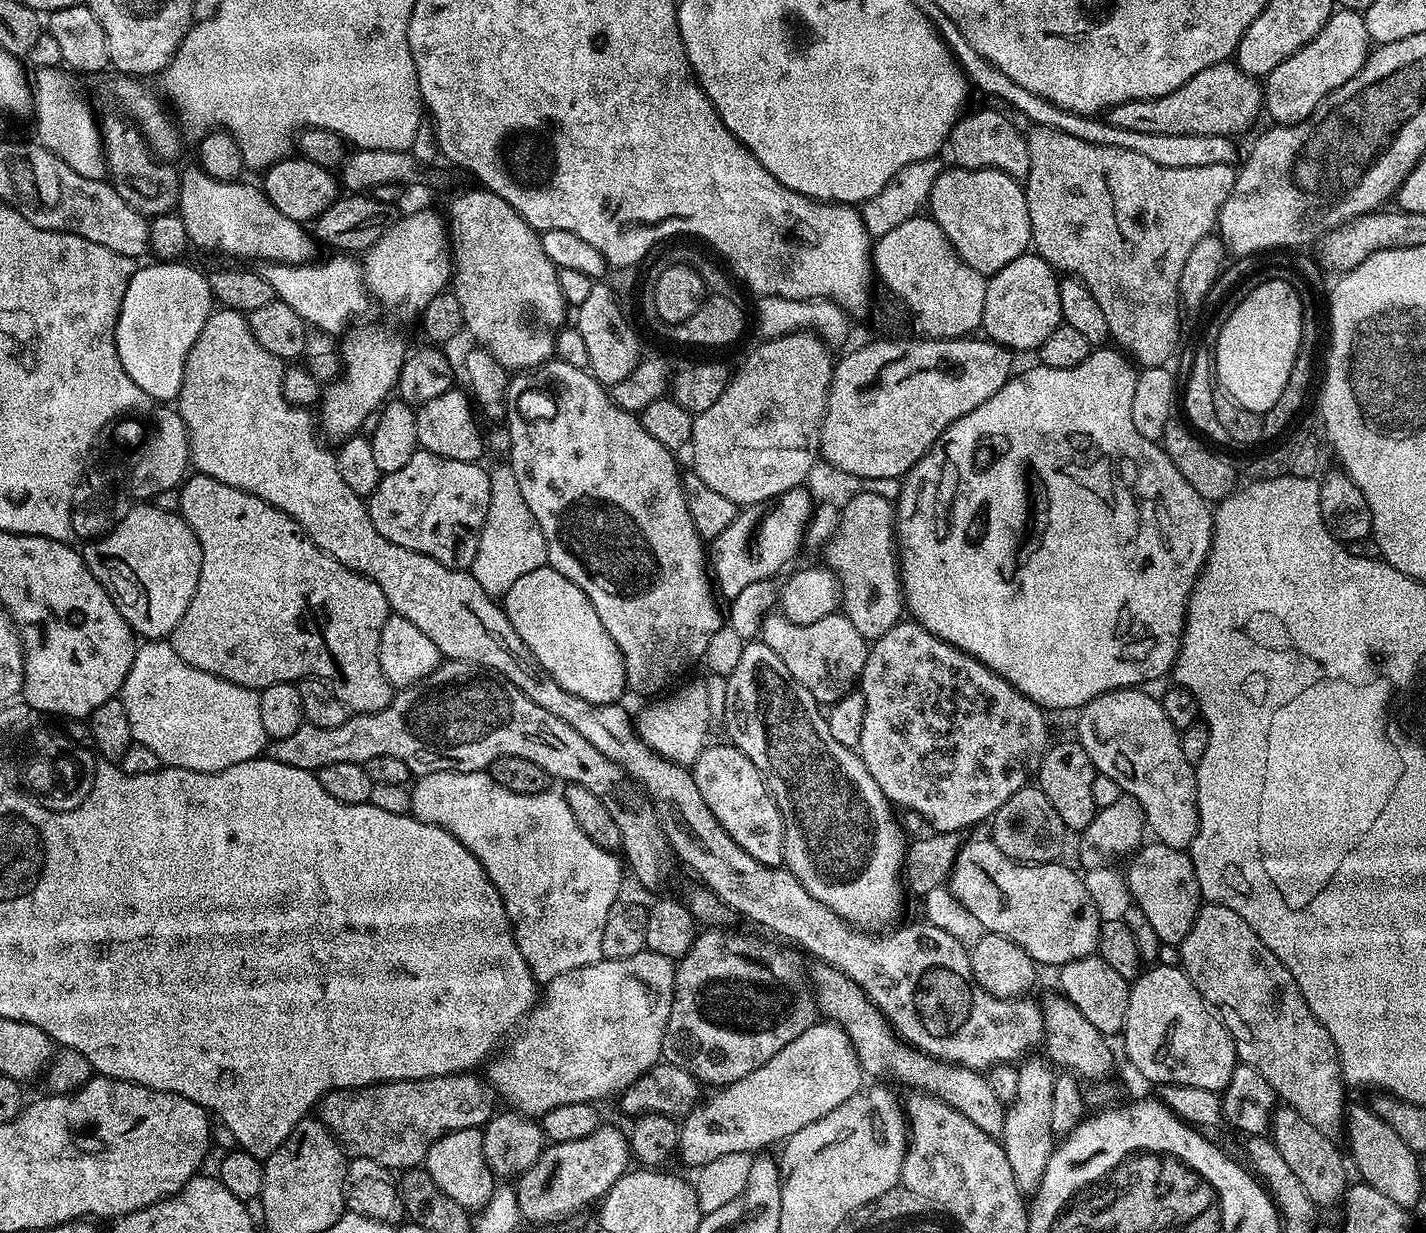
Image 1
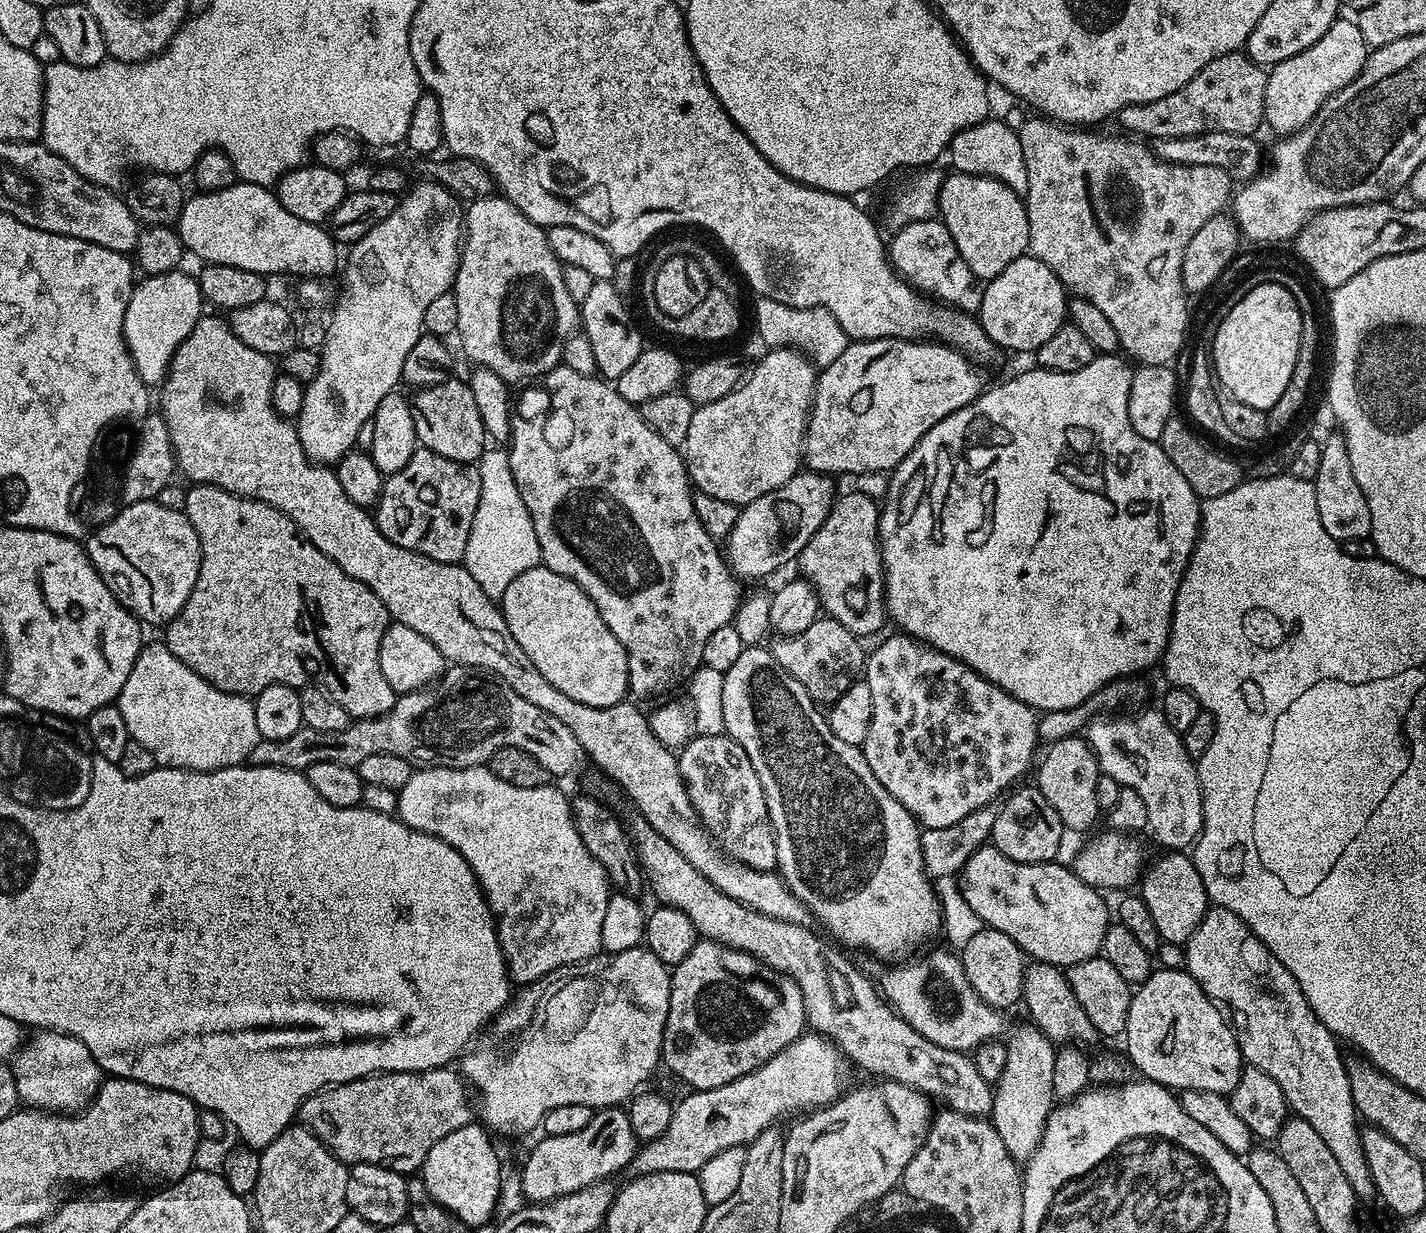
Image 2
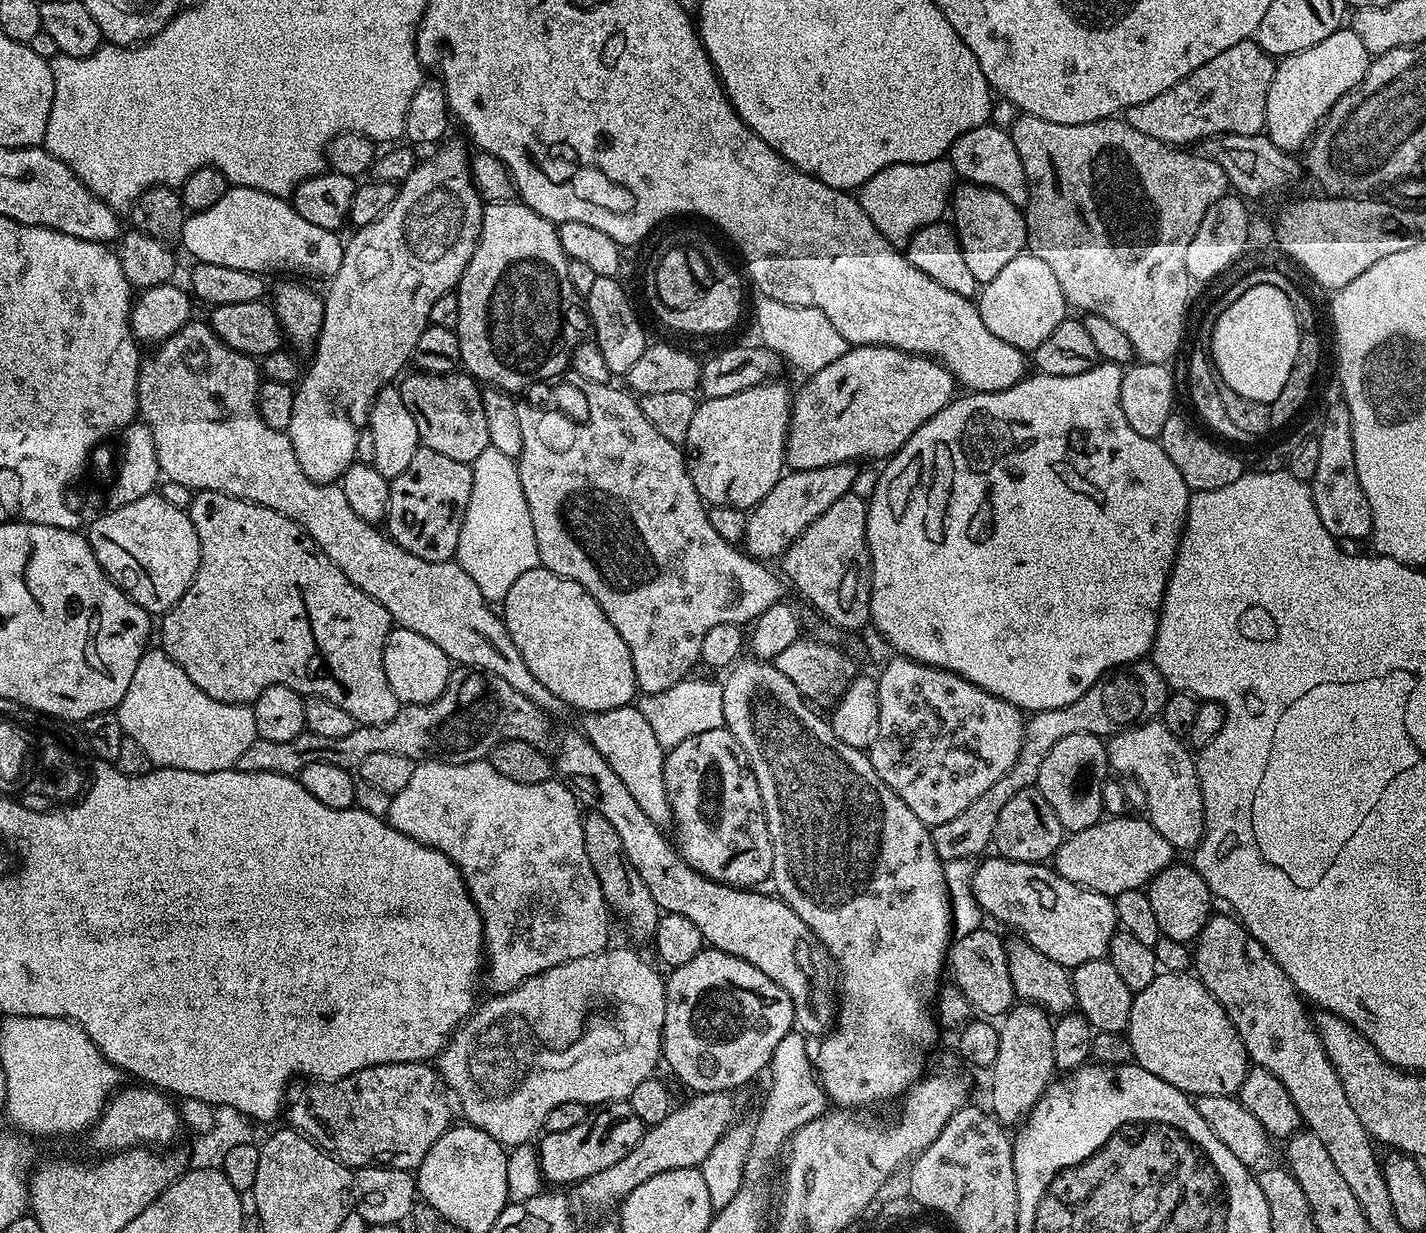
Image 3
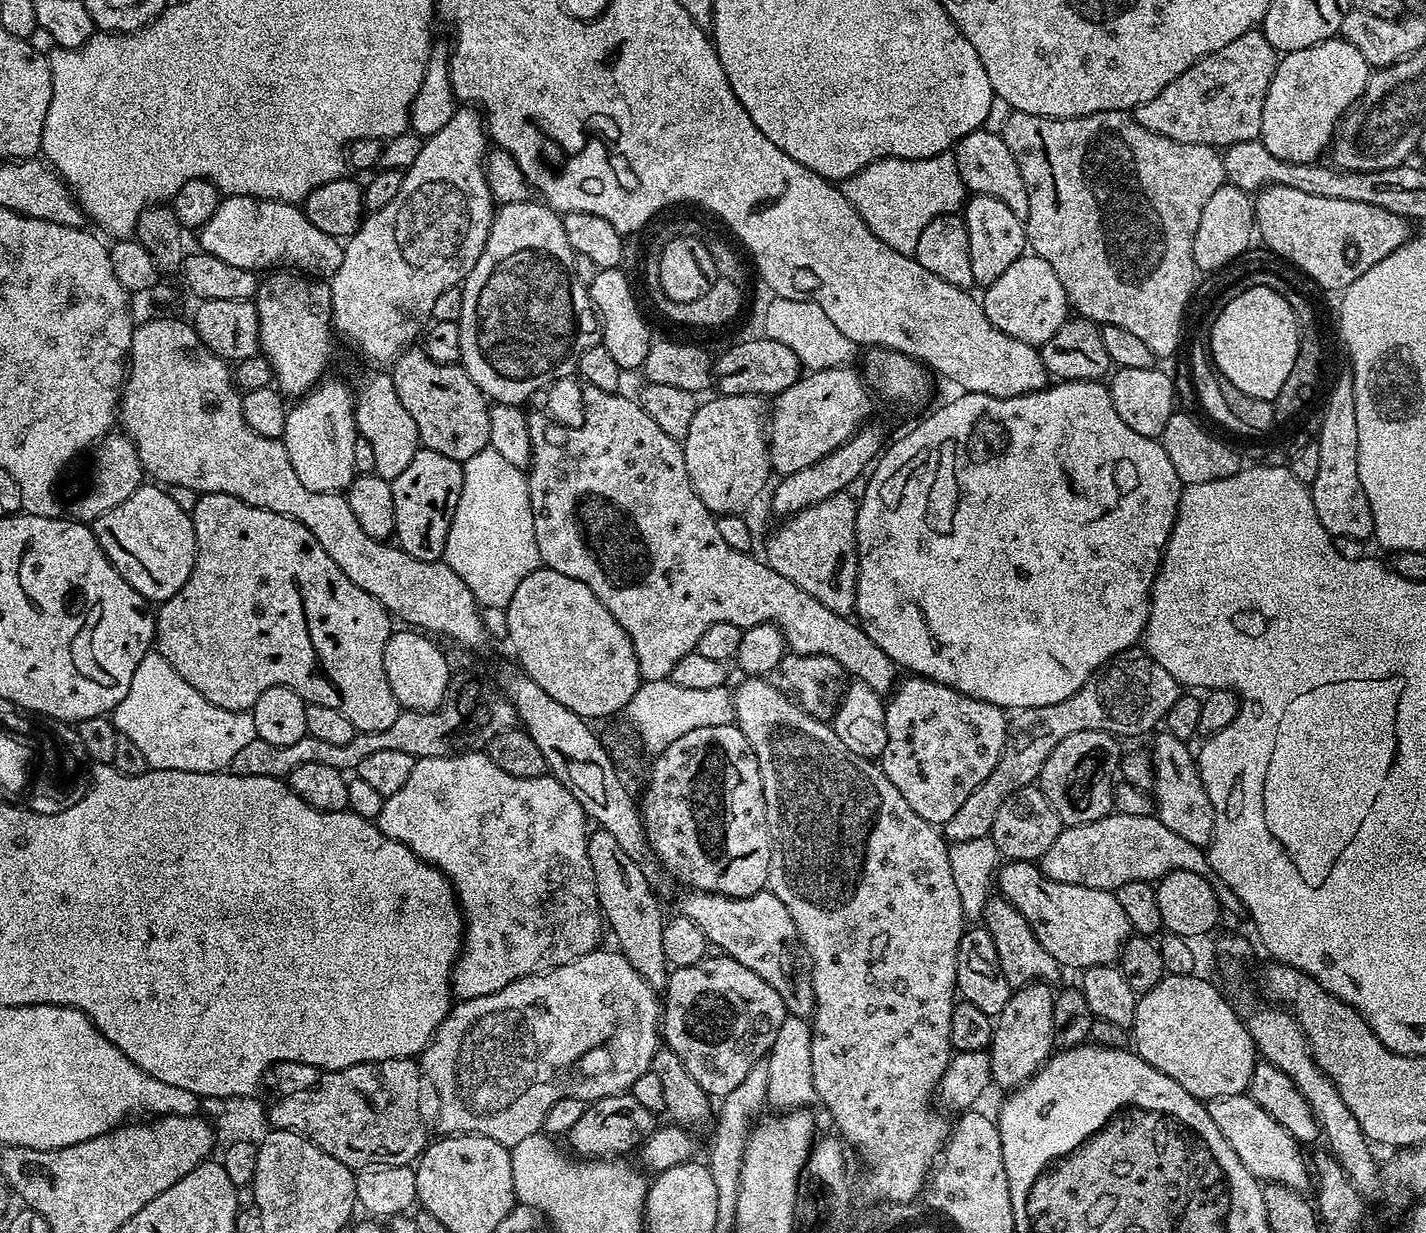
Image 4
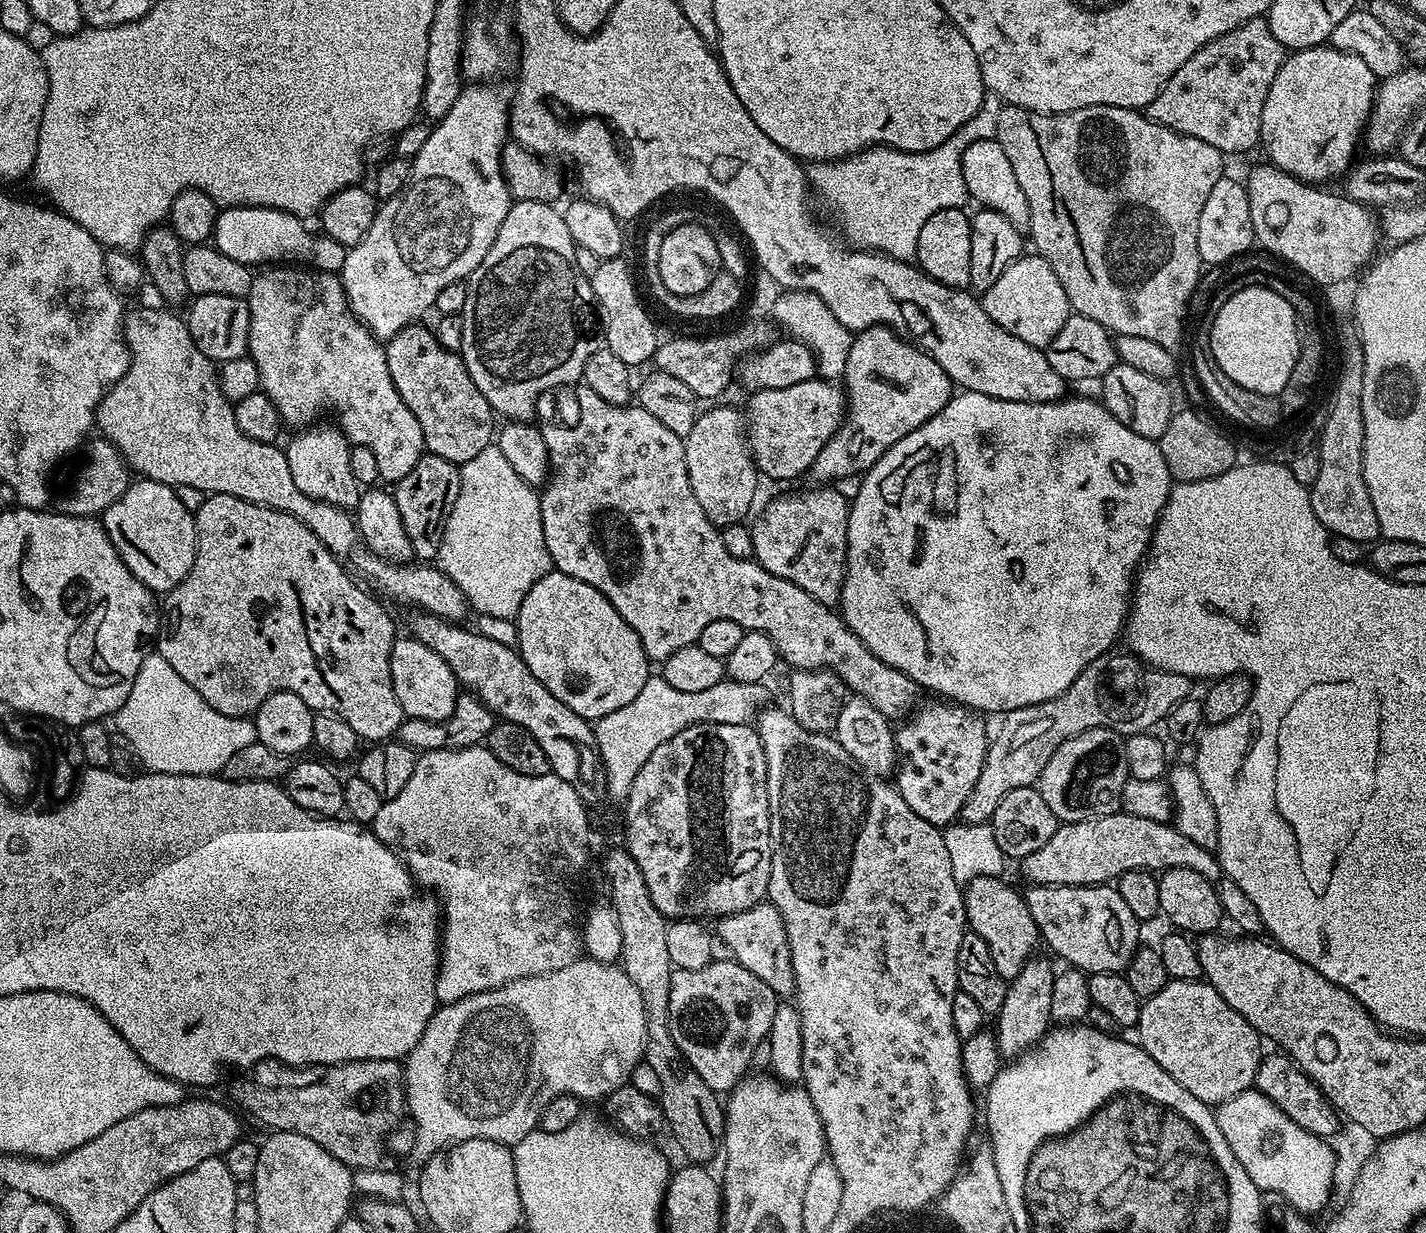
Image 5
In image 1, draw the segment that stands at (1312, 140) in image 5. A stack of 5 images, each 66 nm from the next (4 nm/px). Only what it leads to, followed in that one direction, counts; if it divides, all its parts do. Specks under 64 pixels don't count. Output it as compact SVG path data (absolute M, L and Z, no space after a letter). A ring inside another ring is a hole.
M1336 10L1322 30L1286 62L1274 66L1262 88L1262 104L1276 124L1302 122L1336 88L1341 88L1368 61L1370 41L1366 22L1359 12Z

